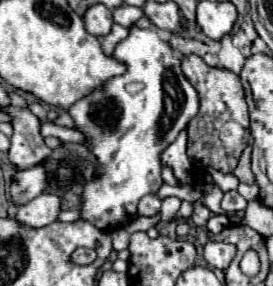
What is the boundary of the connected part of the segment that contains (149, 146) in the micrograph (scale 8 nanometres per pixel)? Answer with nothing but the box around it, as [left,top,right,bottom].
[69,26,199,232]

